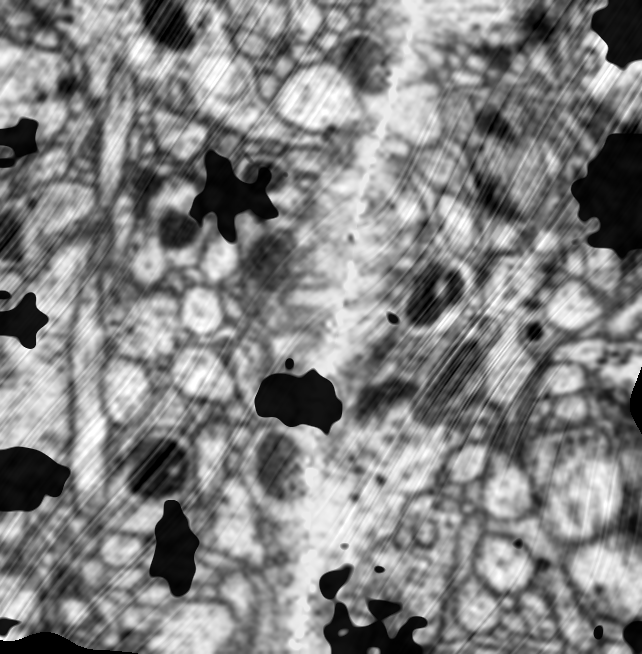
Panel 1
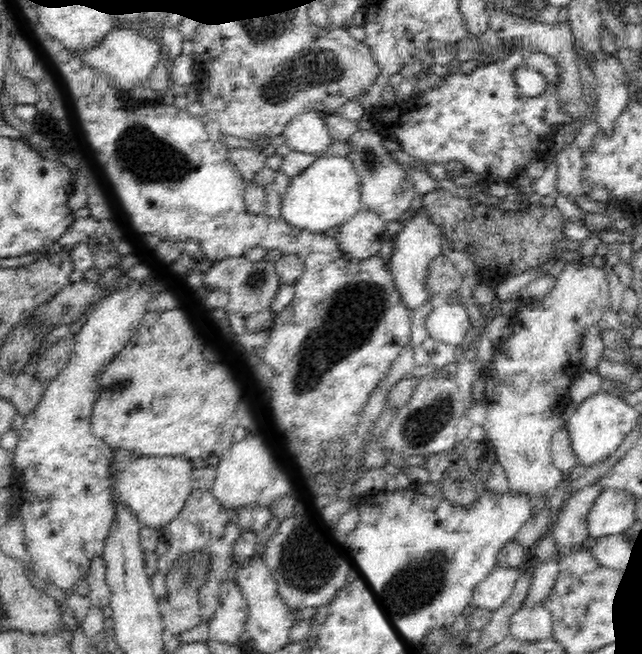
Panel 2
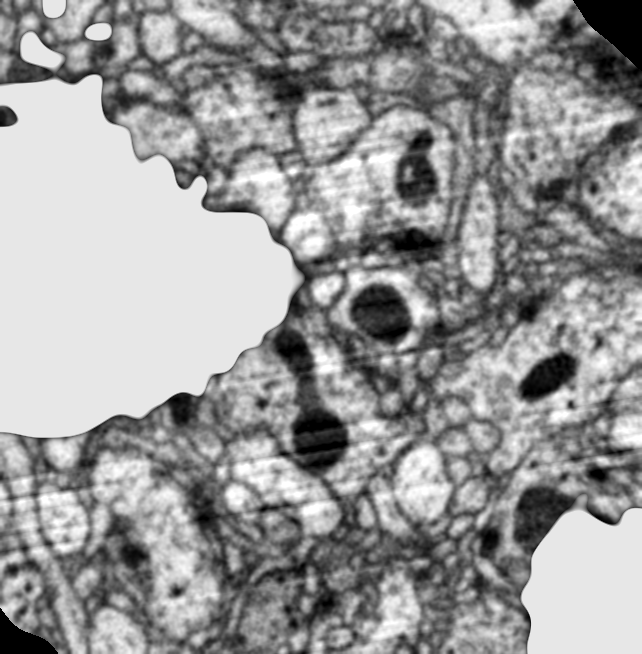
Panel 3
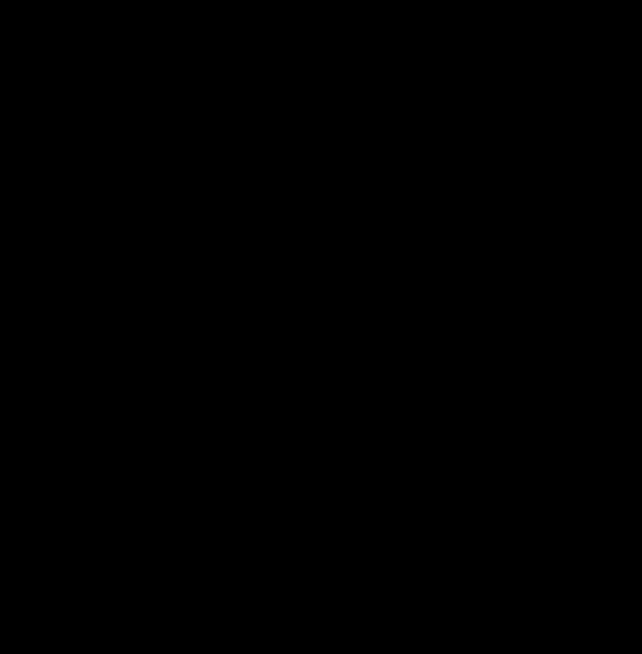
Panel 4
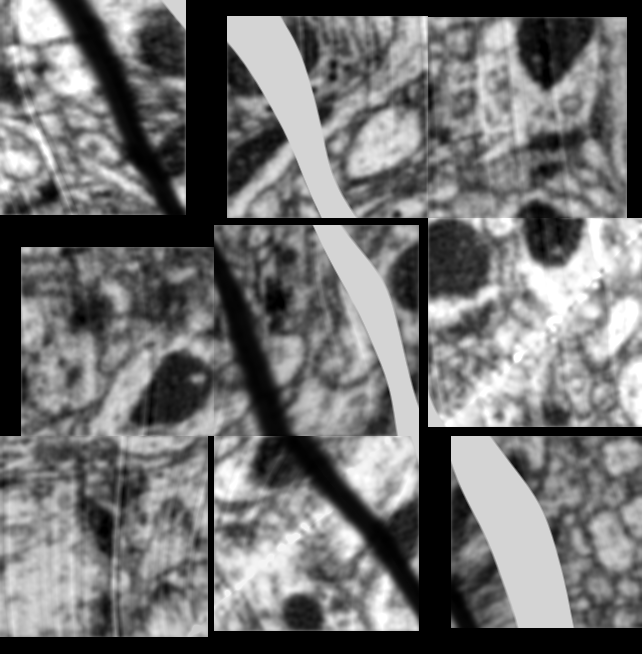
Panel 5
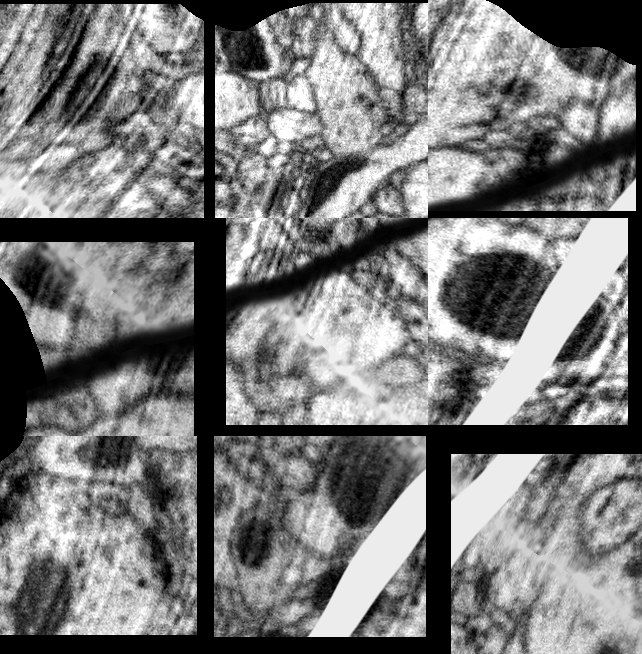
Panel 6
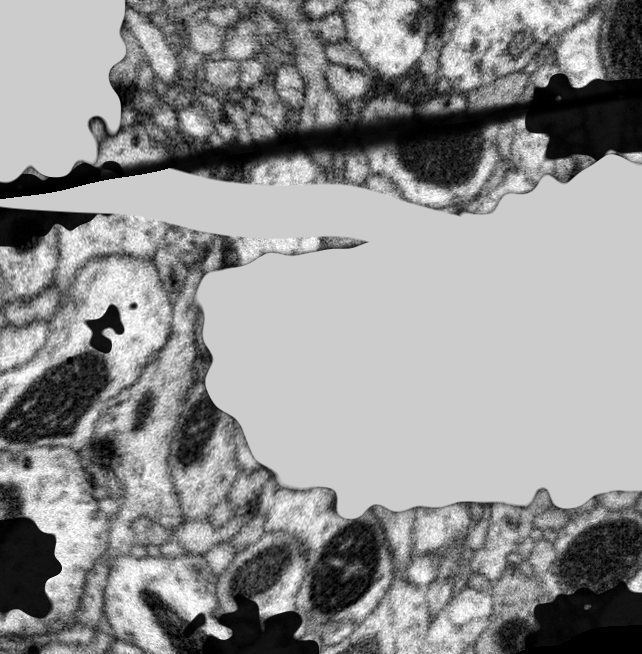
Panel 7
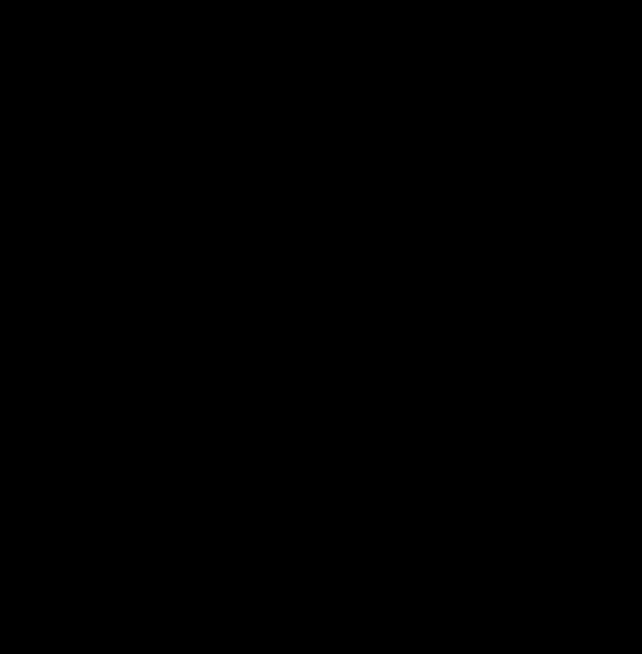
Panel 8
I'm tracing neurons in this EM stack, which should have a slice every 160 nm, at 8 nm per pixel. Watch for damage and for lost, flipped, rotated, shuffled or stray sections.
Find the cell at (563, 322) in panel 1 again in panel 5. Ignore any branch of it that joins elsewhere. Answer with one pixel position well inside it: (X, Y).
(640, 385)

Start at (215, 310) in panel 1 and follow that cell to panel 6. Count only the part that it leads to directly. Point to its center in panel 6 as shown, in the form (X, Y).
(339, 417)

